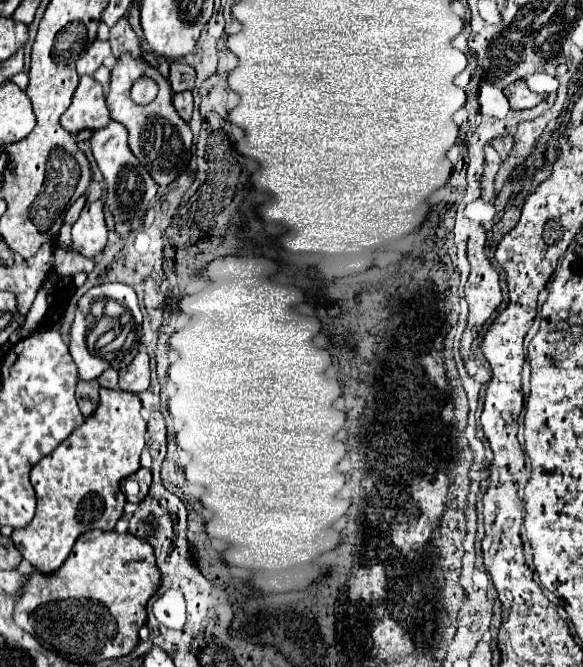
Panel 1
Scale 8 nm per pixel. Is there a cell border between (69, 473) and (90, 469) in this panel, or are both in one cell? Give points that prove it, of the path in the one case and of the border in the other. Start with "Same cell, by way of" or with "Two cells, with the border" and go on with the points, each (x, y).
Same cell, by way of (79, 475)

